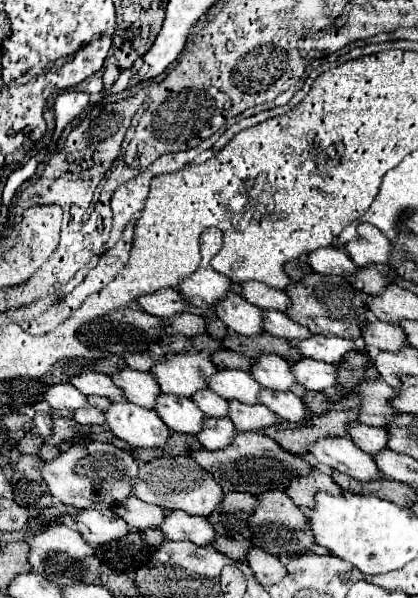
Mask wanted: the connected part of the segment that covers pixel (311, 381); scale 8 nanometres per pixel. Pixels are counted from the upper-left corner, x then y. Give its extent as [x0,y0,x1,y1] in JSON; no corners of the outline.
[291,358,337,392]

